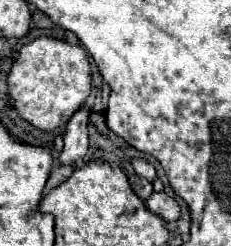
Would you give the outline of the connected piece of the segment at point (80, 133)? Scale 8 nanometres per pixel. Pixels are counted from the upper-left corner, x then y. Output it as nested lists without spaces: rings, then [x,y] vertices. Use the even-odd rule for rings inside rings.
[[[80,108],[68,122],[64,134],[64,150],[60,152],[60,164],[74,168],[74,164],[88,152],[88,108]]]

